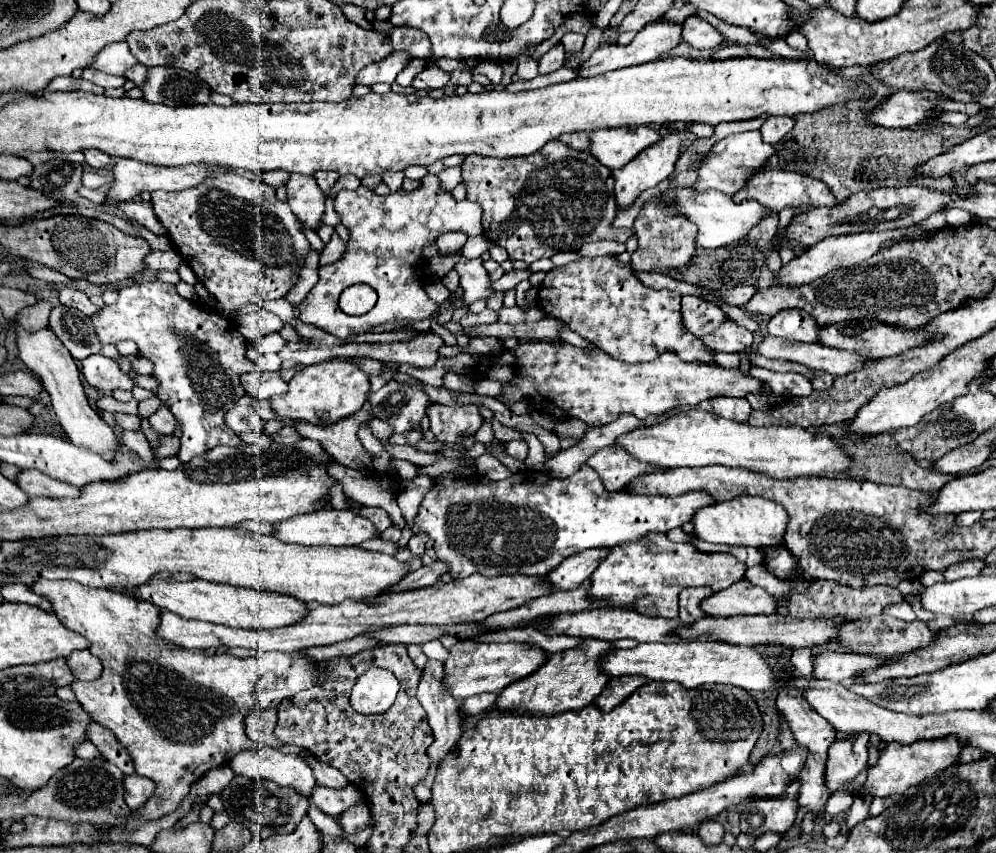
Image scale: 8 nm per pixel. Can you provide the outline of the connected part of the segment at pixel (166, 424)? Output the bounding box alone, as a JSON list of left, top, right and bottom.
[148,403,176,435]

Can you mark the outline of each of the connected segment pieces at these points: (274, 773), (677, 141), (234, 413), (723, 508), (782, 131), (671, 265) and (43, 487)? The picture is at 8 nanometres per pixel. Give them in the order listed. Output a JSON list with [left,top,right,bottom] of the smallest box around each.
[[230,747,316,797],[612,129,684,209],[224,395,264,433],[692,497,788,549],[760,115,794,143],[630,197,696,271],[16,471,78,497]]

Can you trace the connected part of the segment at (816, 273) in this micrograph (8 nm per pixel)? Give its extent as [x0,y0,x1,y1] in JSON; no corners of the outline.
[776,227,930,287]

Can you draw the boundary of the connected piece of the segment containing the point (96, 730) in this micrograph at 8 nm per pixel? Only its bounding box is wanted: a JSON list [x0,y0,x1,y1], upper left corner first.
[86,723,134,775]

